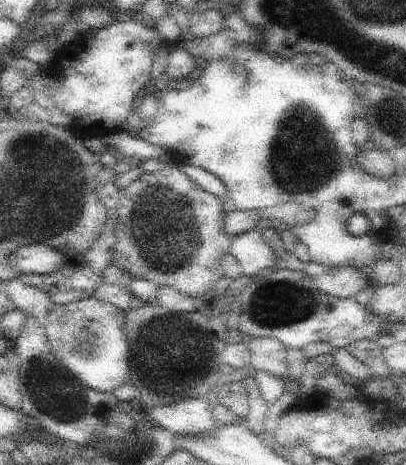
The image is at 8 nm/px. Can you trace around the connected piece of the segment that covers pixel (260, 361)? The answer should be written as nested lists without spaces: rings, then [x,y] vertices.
[[[267,336],[246,341],[252,357],[251,368],[265,370],[279,377],[290,378],[286,360],[287,350],[279,339]]]

